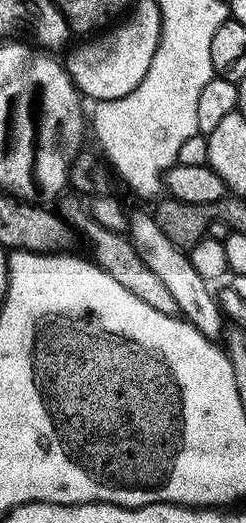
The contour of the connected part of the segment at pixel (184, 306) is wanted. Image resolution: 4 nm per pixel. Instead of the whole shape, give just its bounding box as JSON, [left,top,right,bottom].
[128,213,228,342]

